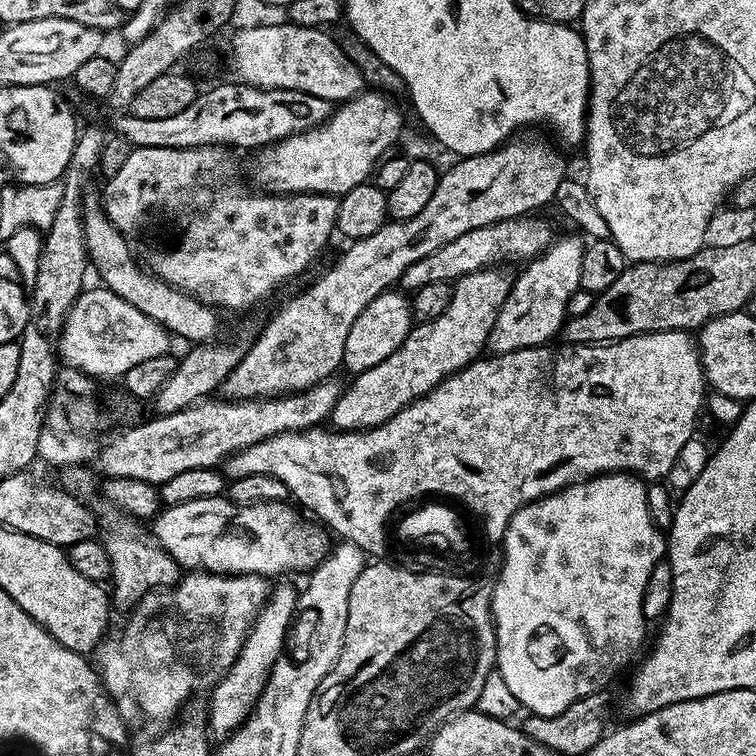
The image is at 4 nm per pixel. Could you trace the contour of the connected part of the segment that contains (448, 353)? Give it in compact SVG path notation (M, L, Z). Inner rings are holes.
M499 267L494 268L484 268L480 272L475 272L474 274L466 274L463 278L452 284L452 297L450 298L450 306L446 306L446 314L442 314L442 318L434 318L434 322L426 322L425 324L416 324L412 331L408 333L406 342L402 342L402 346L398 346L398 350L394 350L394 354L390 354L390 358L386 358L386 362L378 362L378 366L370 366L370 370L365 372L355 373L351 377L352 385L345 387L340 393L338 402L334 406L332 415L330 417L330 424L333 429L342 432L362 432L365 428L373 428L378 426L382 422L386 422L390 418L394 418L394 414L398 414L398 410L402 410L410 402L414 402L420 396L426 395L427 392L432 391L434 386L438 386L444 381L448 376L453 376L458 370L462 370L471 364L472 361L481 359L482 353L485 351L488 339L490 338L490 330L494 330L494 318L498 318L498 310L502 310L502 302L506 302L506 298L510 294L512 289L513 277L511 275L507 276L504 270Z

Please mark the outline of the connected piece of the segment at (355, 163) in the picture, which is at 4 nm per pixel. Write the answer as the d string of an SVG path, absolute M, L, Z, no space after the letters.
M365 90L352 100L343 101L333 111L329 120L305 132L296 132L276 144L267 145L255 153L256 165L252 168L252 180L257 189L269 194L291 194L293 192L317 192L337 198L344 196L354 186L365 183L372 175L374 162L382 150L393 147L401 139L400 127L404 116L400 108L391 100L391 95L383 91Z

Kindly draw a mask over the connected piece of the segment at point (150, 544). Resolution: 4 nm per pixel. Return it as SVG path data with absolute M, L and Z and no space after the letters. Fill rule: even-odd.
M108 510L102 516L102 524L108 527L108 533L102 536L104 549L110 554L112 574L110 577L110 600L123 610L130 610L146 594L159 588L172 588L180 581L182 569L159 542L152 537L151 531L142 529L141 521L119 511Z

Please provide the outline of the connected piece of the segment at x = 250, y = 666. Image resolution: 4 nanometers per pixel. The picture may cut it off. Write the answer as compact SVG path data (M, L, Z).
M284 584L281 588L273 587L270 595L264 602L260 613L248 629L248 637L244 639L242 650L230 666L230 670L211 689L212 701L206 704L206 723L211 739L223 742L247 720L256 702L260 698L260 691L264 689L264 683L272 672L277 660L281 659L284 648L284 639L288 636L288 623L292 615L298 612L298 592L290 585Z

